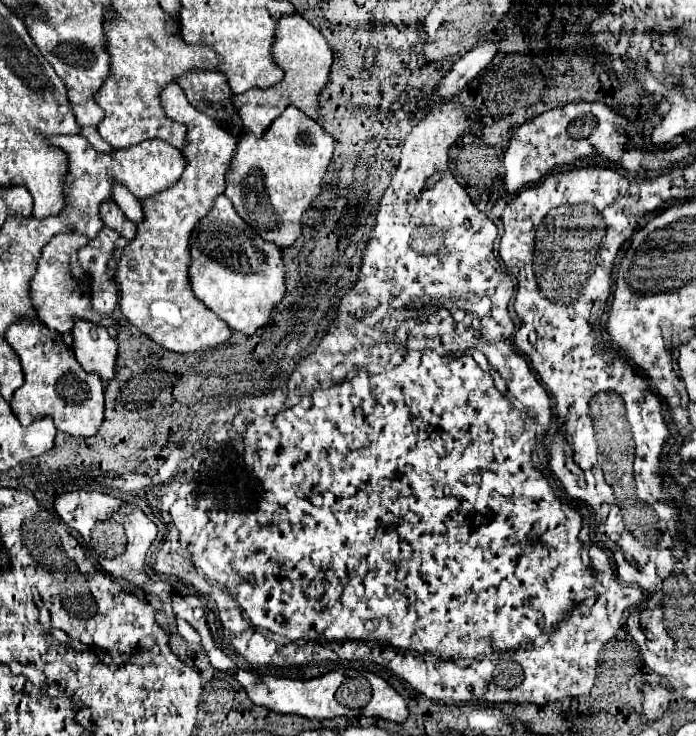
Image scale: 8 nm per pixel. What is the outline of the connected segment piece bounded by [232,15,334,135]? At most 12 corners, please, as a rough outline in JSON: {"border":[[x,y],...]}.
{"border":[[282,17],[272,57],[284,79],[234,95],[242,131],[262,135],[290,105],[318,119],[332,49]]}

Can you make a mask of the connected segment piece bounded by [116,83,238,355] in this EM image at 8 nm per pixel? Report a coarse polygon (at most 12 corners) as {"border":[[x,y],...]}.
{"border":[[162,91],[188,127],[176,185],[142,201],[120,309],[168,351],[234,333],[192,293],[190,235],[224,193],[236,137]]}

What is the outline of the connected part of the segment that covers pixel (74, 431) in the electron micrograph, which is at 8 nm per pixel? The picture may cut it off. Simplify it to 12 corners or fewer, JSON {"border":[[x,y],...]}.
{"border":[[16,321],[4,337],[24,385],[10,403],[26,427],[52,417],[96,435],[104,385],[62,335]]}

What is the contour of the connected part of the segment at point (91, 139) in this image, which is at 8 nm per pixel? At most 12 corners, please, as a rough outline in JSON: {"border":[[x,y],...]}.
{"border":[[80,127],[96,151],[112,153],[112,147],[102,141],[96,127]]}

